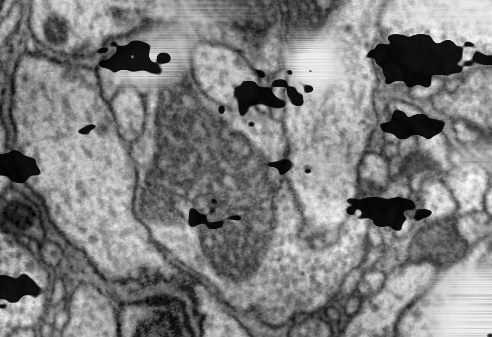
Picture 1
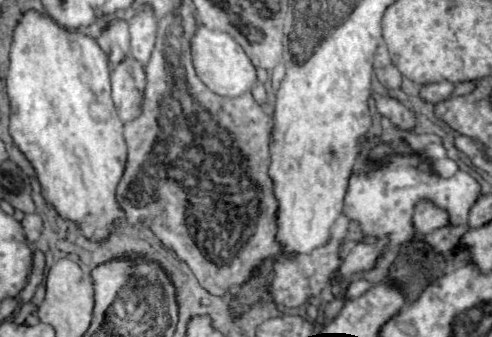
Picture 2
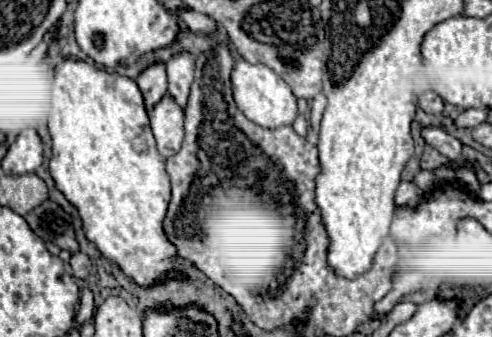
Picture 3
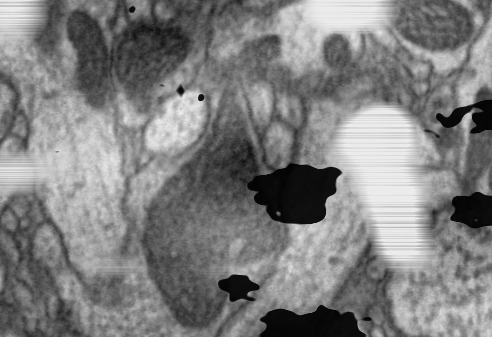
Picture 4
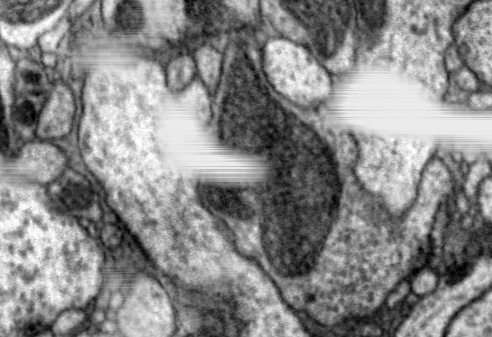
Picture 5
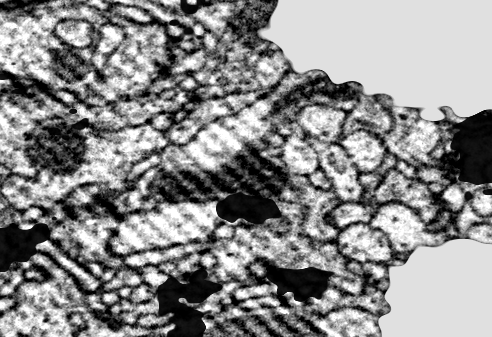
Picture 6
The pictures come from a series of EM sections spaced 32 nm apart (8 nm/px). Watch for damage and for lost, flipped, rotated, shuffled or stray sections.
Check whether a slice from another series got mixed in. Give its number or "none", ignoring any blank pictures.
6

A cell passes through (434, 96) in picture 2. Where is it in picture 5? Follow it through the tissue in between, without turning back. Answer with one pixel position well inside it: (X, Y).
(481, 101)

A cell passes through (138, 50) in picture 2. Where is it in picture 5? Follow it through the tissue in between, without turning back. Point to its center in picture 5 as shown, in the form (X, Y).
(208, 63)

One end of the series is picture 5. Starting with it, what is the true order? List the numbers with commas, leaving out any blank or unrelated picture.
5, 4, 1, 3, 2

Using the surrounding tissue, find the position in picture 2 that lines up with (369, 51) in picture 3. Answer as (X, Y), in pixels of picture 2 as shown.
(331, 25)

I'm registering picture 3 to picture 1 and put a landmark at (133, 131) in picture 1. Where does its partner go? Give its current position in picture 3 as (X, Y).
(170, 148)

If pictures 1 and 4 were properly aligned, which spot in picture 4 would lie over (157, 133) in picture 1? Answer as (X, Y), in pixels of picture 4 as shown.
(253, 167)

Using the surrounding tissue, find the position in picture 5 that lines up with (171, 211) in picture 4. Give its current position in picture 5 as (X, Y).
(309, 157)

